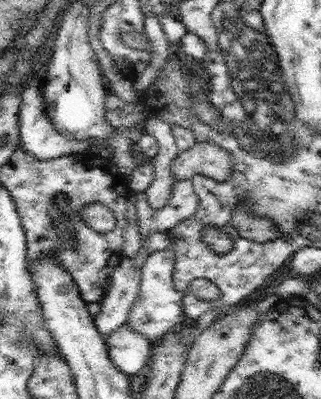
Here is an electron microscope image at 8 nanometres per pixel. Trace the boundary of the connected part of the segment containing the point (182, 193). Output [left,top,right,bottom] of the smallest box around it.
[134,180,198,268]

